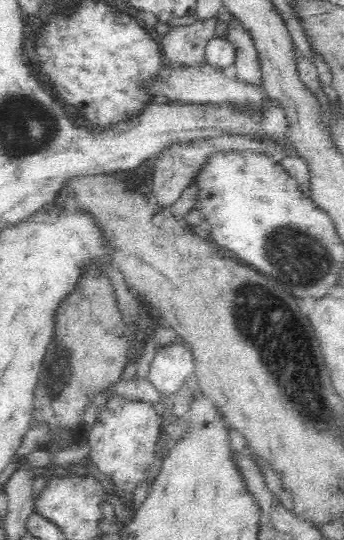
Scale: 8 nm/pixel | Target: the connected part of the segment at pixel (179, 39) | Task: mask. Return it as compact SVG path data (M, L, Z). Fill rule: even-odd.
M198 19L184 26L170 27L161 35L159 48L171 63L194 63L204 58L206 46L215 37L217 19Z

